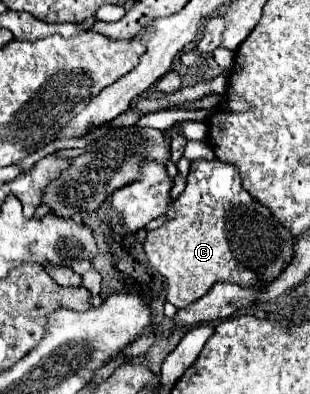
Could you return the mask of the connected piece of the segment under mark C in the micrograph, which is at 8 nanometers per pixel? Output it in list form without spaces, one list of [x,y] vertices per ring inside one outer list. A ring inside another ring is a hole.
[[[193,161],[185,191],[175,201],[175,217],[163,227],[153,229],[145,237],[145,253],[151,267],[167,279],[167,301],[177,309],[203,297],[215,283],[237,283],[239,287],[257,287],[271,283],[293,259],[293,233],[283,223],[241,187],[241,177],[235,165],[213,161]]]

